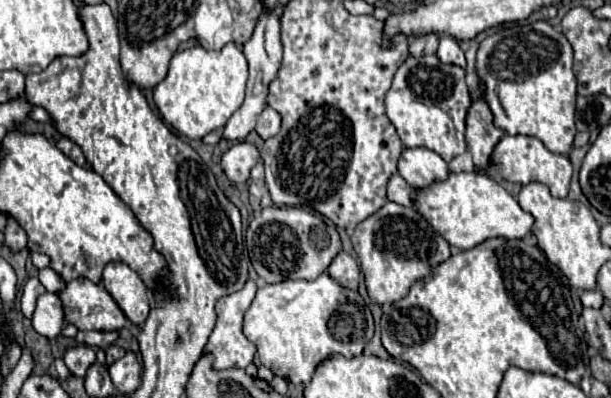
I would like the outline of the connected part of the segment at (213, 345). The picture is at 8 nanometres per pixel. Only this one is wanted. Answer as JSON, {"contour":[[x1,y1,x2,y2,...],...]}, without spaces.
{"contour":[[247,279,245,287,241,291,235,291,233,295,225,295,217,301,217,323,215,323,215,329,207,341,207,351,211,351,215,355,215,361,213,361,213,369,231,369,231,367,241,367,245,369,251,361,253,361,253,355,255,355,255,345,243,335,243,313,247,311,247,307,251,305,253,297,257,293,257,283]]}

